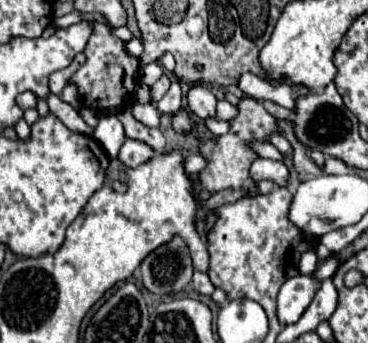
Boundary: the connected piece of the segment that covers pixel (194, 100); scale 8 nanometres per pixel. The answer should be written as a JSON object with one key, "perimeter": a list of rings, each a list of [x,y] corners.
{"perimeter":[[[193,85],[187,89],[185,93],[185,99],[187,99],[187,105],[189,105],[189,111],[193,115],[197,115],[199,119],[207,119],[207,117],[215,117],[215,105],[217,105],[217,99],[215,95],[203,87],[203,85]]]}

